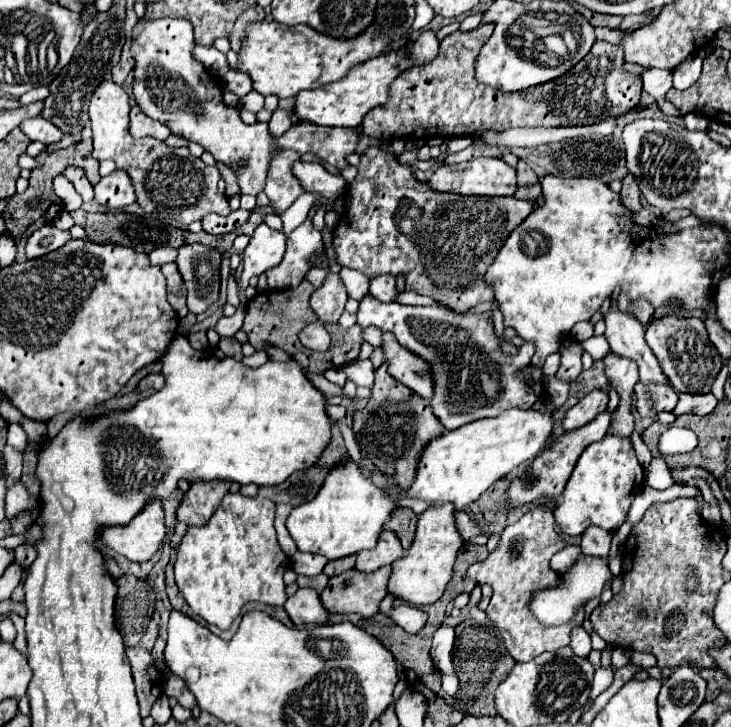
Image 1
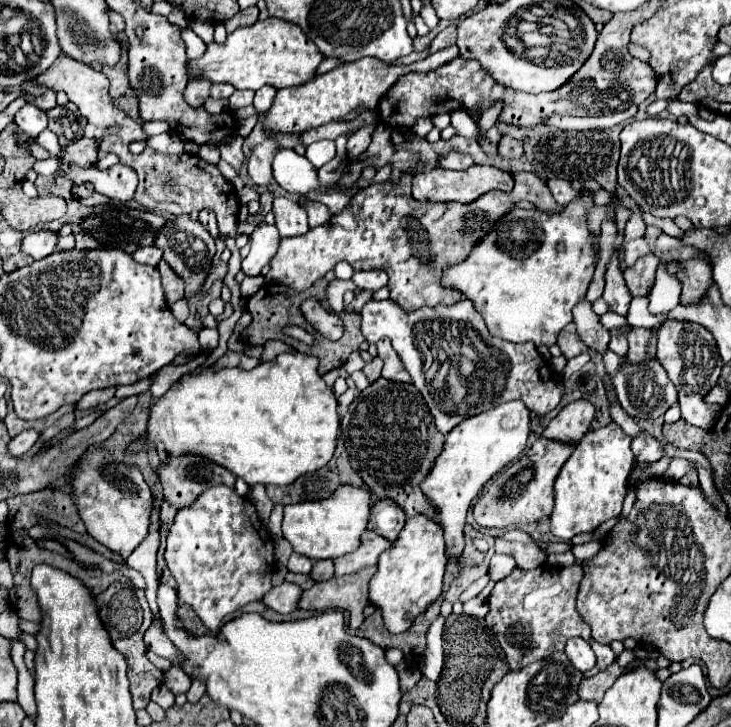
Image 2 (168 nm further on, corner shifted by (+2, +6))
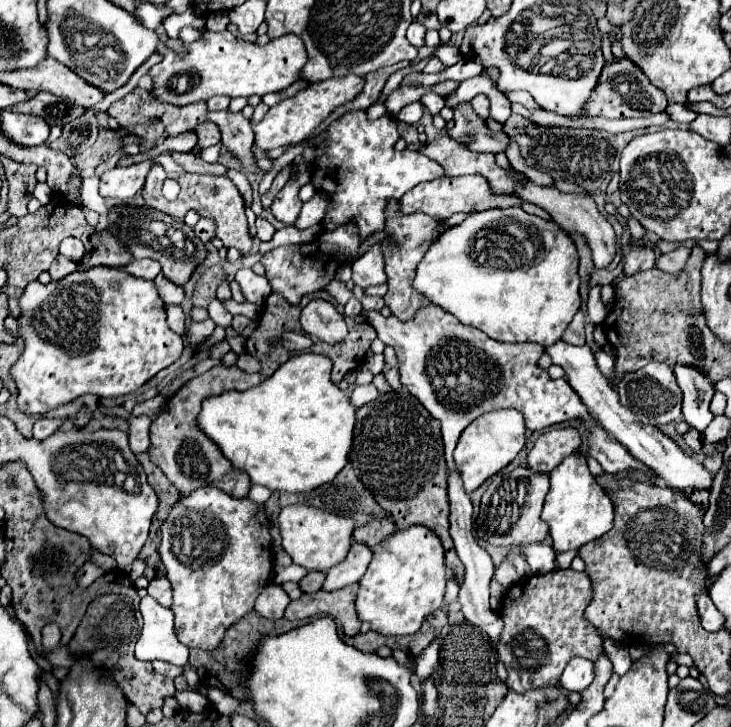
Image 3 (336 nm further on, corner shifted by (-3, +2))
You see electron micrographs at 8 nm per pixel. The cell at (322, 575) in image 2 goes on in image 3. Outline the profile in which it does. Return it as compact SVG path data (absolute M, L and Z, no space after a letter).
M308 573L304 579L300 579L300 589L304 593L314 593L314 591L320 591L322 589L322 583L326 579L326 573Z

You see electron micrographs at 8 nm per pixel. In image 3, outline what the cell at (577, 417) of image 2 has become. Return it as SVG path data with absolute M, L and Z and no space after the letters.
M550 429L542 433L526 457L526 467L534 473L550 473L564 457L578 451L580 435L576 429Z

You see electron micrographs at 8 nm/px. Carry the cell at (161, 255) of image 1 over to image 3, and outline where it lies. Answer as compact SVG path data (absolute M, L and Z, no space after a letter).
M140 259L124 265L124 271L130 275L136 275L140 279L154 279L160 273L160 265L154 259Z

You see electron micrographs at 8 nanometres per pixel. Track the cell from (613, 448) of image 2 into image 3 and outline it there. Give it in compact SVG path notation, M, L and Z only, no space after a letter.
M572 453L568 459L564 459L564 463L560 463L560 467L556 467L556 471L550 473L550 491L546 495L540 519L548 525L548 533L552 537L552 547L556 553L580 549L588 541L596 541L612 529L612 501L608 499L608 493L590 475L586 455Z

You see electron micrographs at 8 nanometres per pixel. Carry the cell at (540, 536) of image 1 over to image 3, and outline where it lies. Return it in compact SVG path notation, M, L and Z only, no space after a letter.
M572 569L568 571L552 571L548 575L532 575L526 581L514 585L502 605L502 619L504 619L504 631L500 635L498 643L498 655L508 667L508 687L512 691L524 693L528 689L542 689L550 685L558 685L560 675L568 661L572 657L584 657L584 659L596 659L602 651L602 639L596 633L596 627L584 619L584 609L588 607L592 599L592 587L588 575L576 573Z

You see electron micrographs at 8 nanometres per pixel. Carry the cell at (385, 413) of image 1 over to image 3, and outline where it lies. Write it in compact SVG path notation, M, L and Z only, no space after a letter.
M402 389L380 395L376 401L358 409L350 459L356 475L364 479L368 491L394 519L398 529L424 525L440 537L446 551L446 565L456 577L458 585L462 585L464 565L460 563L448 533L448 475L442 445L440 423L420 405L416 397Z

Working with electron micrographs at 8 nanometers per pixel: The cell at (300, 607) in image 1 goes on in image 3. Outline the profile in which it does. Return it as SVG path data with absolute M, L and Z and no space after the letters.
M270 583L268 587L262 589L262 593L256 599L254 609L258 611L258 615L264 615L266 619L282 619L284 609L288 607L290 599L288 595L282 591L280 585Z

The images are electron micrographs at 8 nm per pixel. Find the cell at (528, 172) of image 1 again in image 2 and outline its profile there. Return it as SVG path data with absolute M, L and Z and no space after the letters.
M503 135L501 143L499 143L499 155L507 157L507 159L519 159L519 157L523 157L523 145L517 139Z

